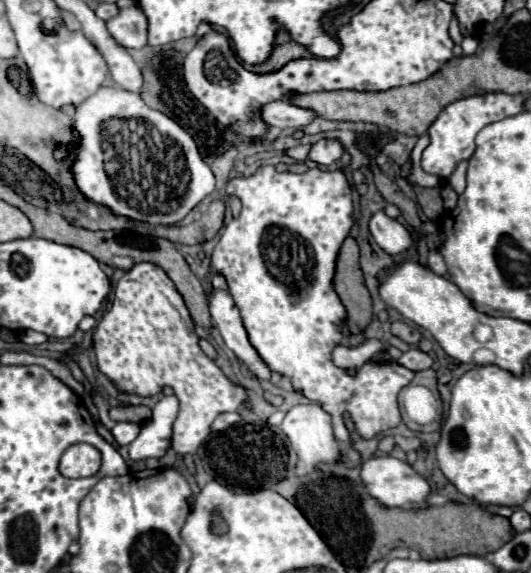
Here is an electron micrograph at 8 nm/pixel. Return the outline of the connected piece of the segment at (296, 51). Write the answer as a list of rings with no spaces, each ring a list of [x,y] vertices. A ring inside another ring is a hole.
[[[280,32],[278,38],[278,48],[274,50],[274,58],[270,58],[268,62],[264,62],[264,66],[244,66],[250,72],[254,74],[272,74],[272,72],[278,72],[282,66],[286,66],[288,62],[292,60],[298,60],[298,58],[306,58],[308,52],[302,48],[302,46],[296,46],[294,42],[290,42],[288,34]]]

